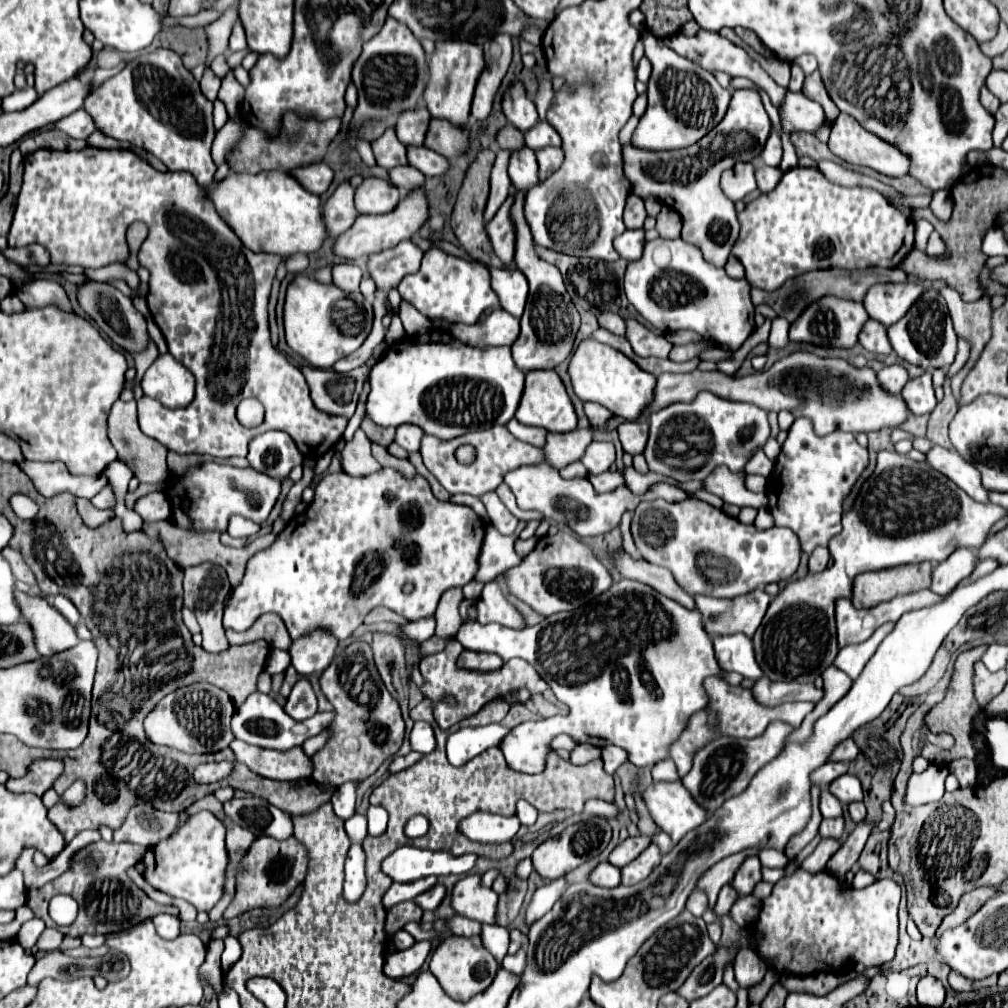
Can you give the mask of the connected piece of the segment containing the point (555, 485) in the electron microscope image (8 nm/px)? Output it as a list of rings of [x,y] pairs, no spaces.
[[[548,463],[538,465],[524,465],[510,473],[506,473],[504,483],[512,489],[512,493],[518,497],[520,509],[534,509],[544,515],[548,521],[566,523],[576,535],[580,537],[592,537],[612,531],[620,525],[620,519],[626,511],[634,511],[640,501],[654,501],[654,499],[666,499],[666,501],[682,501],[688,495],[668,483],[656,483],[646,493],[634,495],[626,485],[620,485],[618,489],[610,493],[598,495],[592,487],[592,483],[586,477],[574,477],[574,479],[562,479],[556,471],[556,467],[550,467]]]

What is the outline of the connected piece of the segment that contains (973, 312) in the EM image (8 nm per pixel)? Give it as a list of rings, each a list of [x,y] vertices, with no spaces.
[[[942,289],[942,297],[948,303],[954,331],[958,337],[970,343],[970,363],[974,363],[984,345],[990,339],[990,307],[978,307],[978,303],[964,303],[954,289]]]

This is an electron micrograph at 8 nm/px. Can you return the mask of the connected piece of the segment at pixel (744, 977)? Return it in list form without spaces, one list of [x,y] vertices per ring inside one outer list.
[[[752,949],[738,951],[738,955],[734,959],[734,975],[742,989],[760,983],[764,973],[766,973],[766,963],[758,955],[754,955]]]

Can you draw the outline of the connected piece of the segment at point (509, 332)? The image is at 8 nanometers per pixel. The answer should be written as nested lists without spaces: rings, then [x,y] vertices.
[[[494,309],[484,323],[452,325],[452,335],[458,335],[468,345],[512,345],[520,333],[520,321],[504,309]]]

